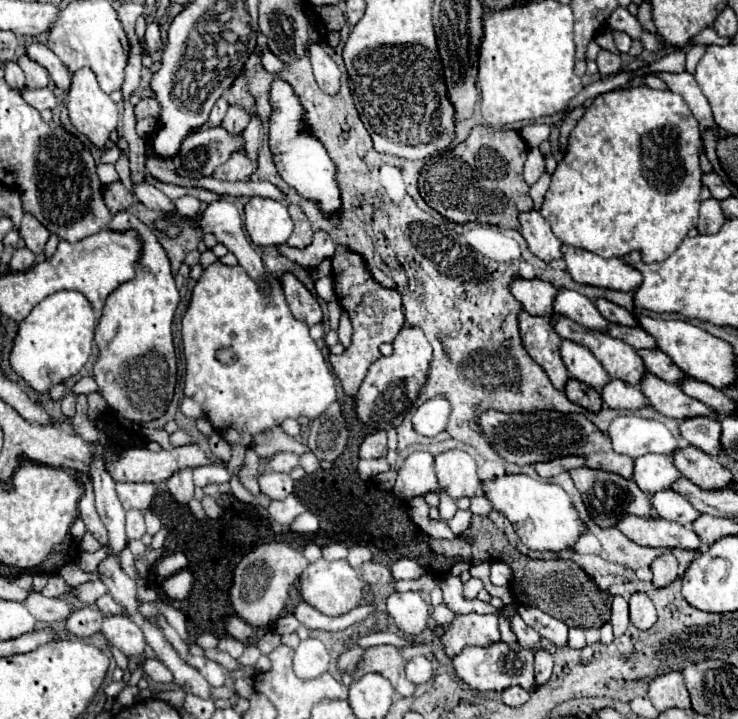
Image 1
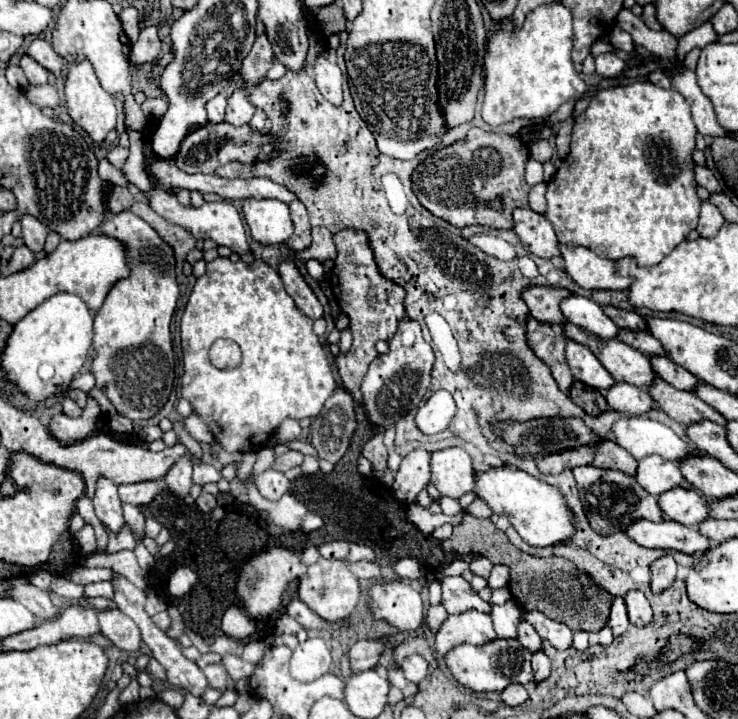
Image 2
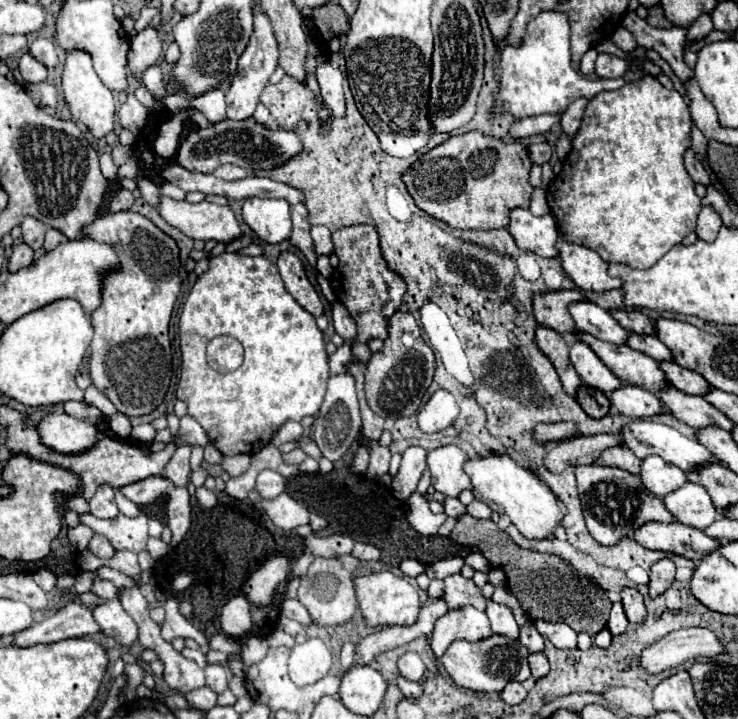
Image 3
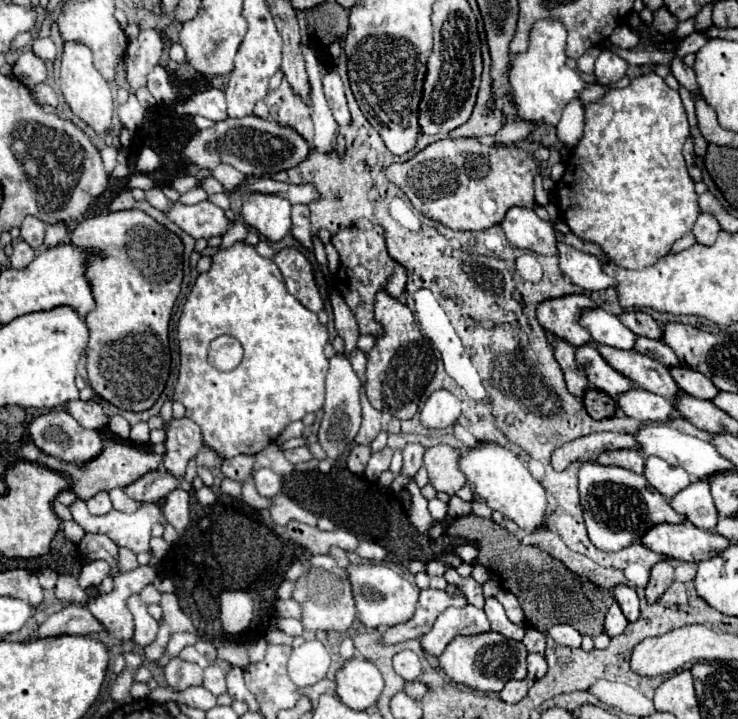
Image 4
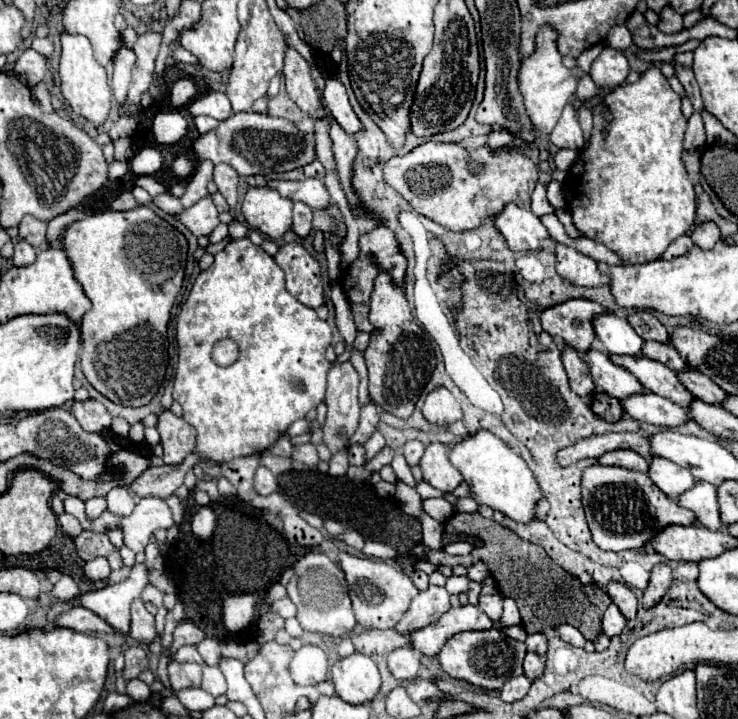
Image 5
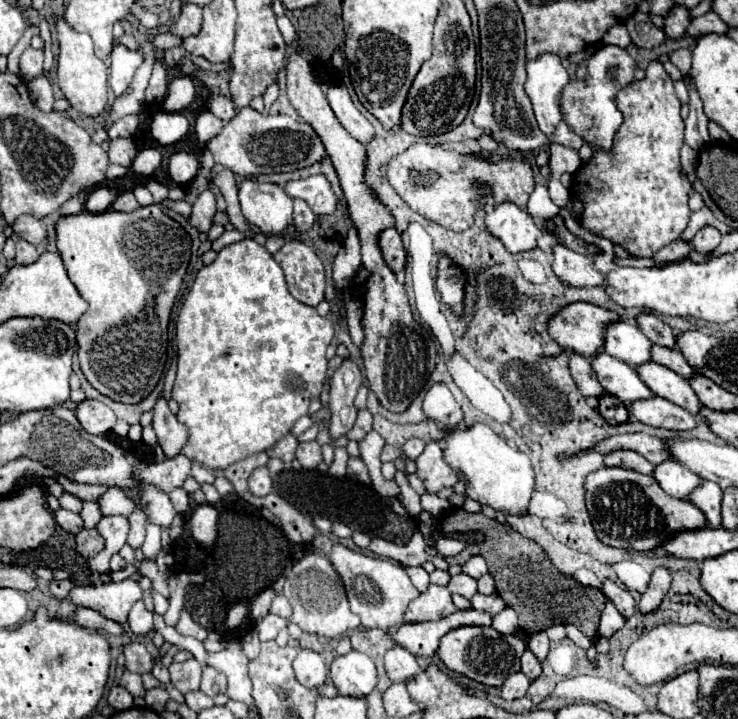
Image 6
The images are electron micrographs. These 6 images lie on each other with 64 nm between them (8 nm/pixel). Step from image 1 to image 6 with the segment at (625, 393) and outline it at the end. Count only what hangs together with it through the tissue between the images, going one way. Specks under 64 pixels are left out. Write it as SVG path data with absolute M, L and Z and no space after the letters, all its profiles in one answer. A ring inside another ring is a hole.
M660 396L636 400L628 406L628 412L636 420L640 420L648 426L656 426L656 428L690 430L696 426L696 418L690 412L686 412L684 408L676 406L670 400L664 400Z

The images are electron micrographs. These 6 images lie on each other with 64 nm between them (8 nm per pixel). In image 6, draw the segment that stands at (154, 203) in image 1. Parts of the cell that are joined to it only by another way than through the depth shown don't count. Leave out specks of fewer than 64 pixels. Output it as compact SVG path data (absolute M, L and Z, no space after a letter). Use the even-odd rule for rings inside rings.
M206 190L194 202L188 222L198 232L208 232L214 224L214 214L216 214L216 200L214 200L214 194L210 190Z

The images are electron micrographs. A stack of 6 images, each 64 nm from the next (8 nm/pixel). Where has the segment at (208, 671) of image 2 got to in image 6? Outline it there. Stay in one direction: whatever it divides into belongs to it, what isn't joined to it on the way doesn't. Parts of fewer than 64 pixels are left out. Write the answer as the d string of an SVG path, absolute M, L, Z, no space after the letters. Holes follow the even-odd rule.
M204 666L200 690L208 696L224 694L226 692L226 676L222 672L218 672L216 668L212 668L212 666Z

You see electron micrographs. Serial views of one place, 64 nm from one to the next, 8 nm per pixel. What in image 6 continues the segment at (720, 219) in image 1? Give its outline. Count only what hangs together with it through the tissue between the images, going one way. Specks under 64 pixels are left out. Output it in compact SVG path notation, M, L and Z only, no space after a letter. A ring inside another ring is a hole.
M704 226L696 232L696 236L692 238L692 246L700 252L700 254L708 254L712 252L716 246L720 244L720 232L714 226Z

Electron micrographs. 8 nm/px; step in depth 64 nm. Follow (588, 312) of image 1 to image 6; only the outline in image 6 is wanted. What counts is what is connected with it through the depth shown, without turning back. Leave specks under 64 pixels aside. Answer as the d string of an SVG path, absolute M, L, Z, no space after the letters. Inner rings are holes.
M628 320L610 322L604 328L604 348L610 356L630 364L640 366L650 360L652 342Z

